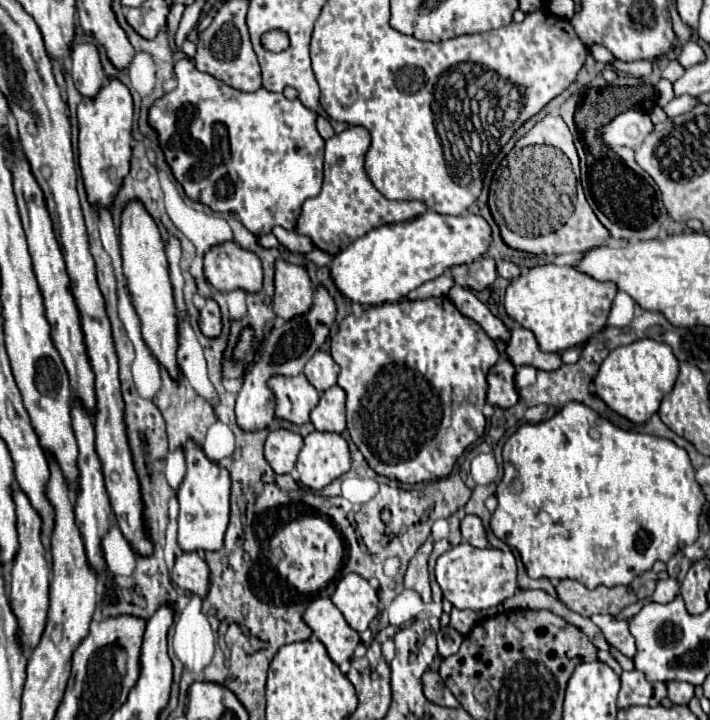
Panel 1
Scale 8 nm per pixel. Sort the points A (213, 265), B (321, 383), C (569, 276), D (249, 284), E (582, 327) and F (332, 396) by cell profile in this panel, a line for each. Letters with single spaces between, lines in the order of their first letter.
A D
B
C E
F

